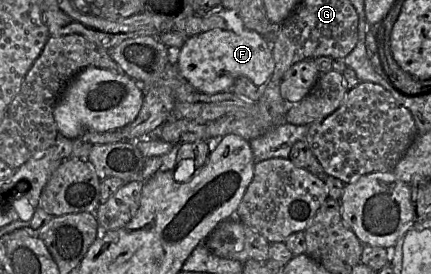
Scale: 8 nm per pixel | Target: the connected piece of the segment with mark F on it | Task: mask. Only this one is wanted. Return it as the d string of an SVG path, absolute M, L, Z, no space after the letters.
M214 29L190 36L175 53L175 64L182 77L198 92L204 94L232 92L235 80L244 76L259 88L259 98L274 68L272 45L258 32L248 29L240 34L226 29Z

